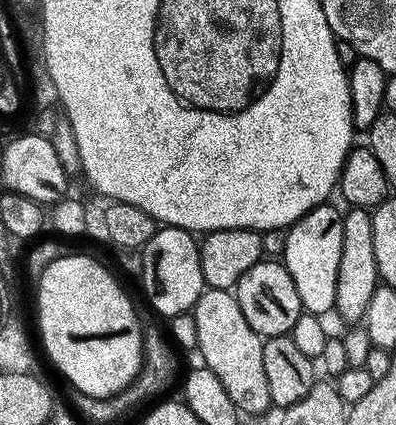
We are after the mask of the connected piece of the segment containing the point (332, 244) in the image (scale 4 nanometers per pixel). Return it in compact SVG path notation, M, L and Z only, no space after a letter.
M331 203L310 209L300 221L287 229L287 242L281 260L287 266L289 275L293 275L293 283L297 283L297 295L301 295L301 303L308 313L327 315L335 308L342 230L343 213L335 210Z

